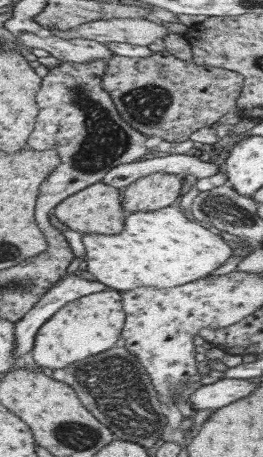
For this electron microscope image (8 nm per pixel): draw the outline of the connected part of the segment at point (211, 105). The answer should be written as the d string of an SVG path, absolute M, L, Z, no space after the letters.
M164 50L136 58L112 54L105 65L101 86L109 94L114 109L122 120L146 137L158 136L168 142L184 142L198 129L214 126L220 116L234 111L235 97L239 95L242 84L240 74L231 70L180 60Z

